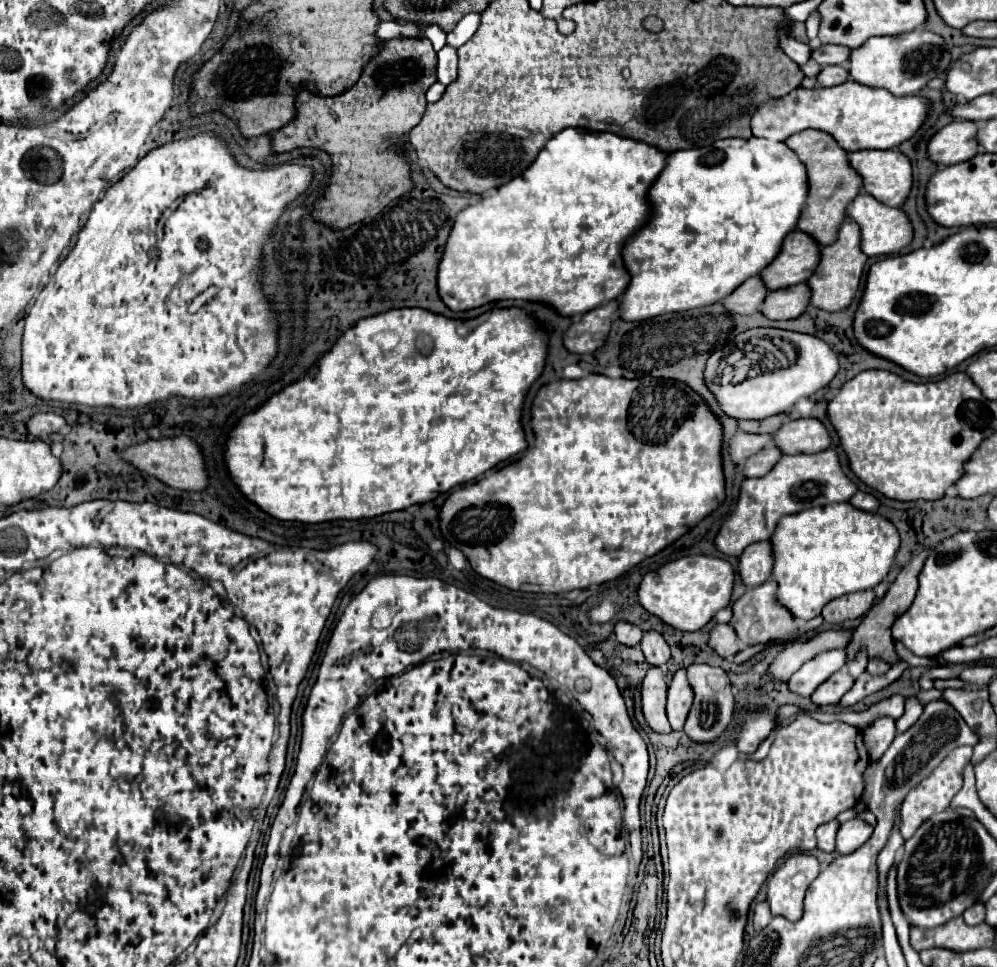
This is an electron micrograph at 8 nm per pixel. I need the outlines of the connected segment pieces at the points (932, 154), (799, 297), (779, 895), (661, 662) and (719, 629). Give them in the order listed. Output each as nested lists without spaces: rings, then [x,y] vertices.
[[[955,120],[941,128],[929,140],[929,158],[941,166],[951,166],[979,154],[977,124],[971,120]]]
[[[797,284],[785,290],[769,292],[761,312],[771,320],[793,320],[799,318],[809,306],[809,286]]]
[[[795,854],[785,860],[767,882],[767,902],[771,906],[771,912],[789,920],[799,920],[803,912],[803,896],[817,876],[817,858],[807,854]]]
[[[653,630],[643,634],[641,650],[643,650],[643,654],[645,654],[645,658],[651,666],[665,666],[669,656],[671,656],[665,638],[659,632],[653,632]]]
[[[715,624],[715,628],[711,630],[709,644],[725,660],[731,660],[741,650],[739,640],[737,640],[737,634],[733,632],[733,628],[729,624]]]

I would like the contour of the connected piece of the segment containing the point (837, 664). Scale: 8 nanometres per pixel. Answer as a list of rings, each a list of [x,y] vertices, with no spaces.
[[[829,650],[829,652],[821,652],[815,658],[811,658],[809,662],[805,662],[787,682],[789,690],[793,694],[799,694],[803,698],[809,698],[815,688],[825,682],[831,674],[835,674],[843,664],[847,662],[845,650]]]

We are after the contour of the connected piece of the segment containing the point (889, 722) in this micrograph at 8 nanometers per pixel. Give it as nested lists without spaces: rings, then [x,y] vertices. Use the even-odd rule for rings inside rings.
[[[877,718],[873,724],[869,724],[867,728],[863,728],[863,742],[869,750],[869,758],[871,760],[879,760],[885,750],[889,748],[889,744],[895,738],[895,722],[893,718]]]

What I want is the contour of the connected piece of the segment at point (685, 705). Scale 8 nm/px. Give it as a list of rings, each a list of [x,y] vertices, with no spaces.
[[[681,668],[673,674],[667,694],[667,718],[673,730],[683,730],[691,704],[693,704],[693,688],[687,680],[685,668]]]

